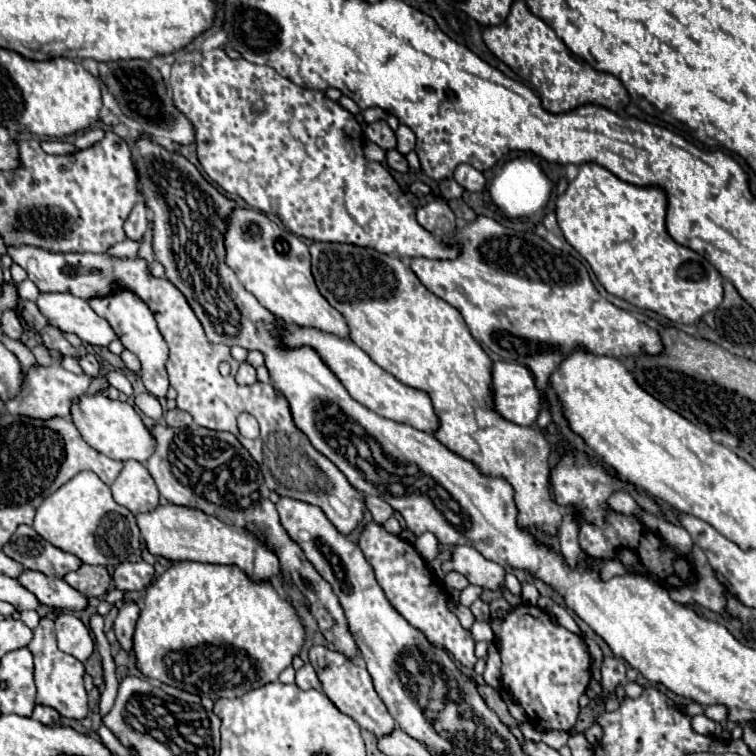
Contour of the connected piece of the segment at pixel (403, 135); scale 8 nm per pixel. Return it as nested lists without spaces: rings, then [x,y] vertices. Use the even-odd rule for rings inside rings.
[[[398,126],[398,130],[396,130],[396,140],[398,140],[396,150],[398,150],[402,156],[406,156],[408,152],[414,150],[416,138],[414,138],[414,132],[412,132],[410,128],[406,128],[406,126]]]

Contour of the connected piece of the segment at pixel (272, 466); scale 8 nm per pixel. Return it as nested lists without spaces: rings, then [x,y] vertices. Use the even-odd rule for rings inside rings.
[[[8,248],[8,254],[18,266],[28,272],[28,278],[38,286],[40,292],[72,292],[74,296],[80,296],[84,300],[112,296],[120,290],[130,290],[140,296],[152,310],[158,330],[162,332],[170,348],[166,370],[170,376],[170,386],[178,392],[178,408],[192,414],[198,426],[232,432],[250,452],[250,456],[260,464],[266,486],[272,492],[322,508],[326,518],[336,526],[342,536],[348,536],[362,522],[364,514],[368,512],[364,504],[364,494],[358,492],[338,470],[338,466],[324,454],[320,454],[310,444],[306,434],[296,428],[288,400],[272,384],[254,382],[252,386],[238,386],[234,382],[238,362],[230,356],[230,346],[208,342],[204,328],[190,308],[186,296],[168,278],[154,278],[148,270],[146,260],[118,258],[110,254],[58,254],[42,252],[40,248]],[[222,360],[230,362],[232,366],[228,378],[218,372]],[[240,412],[248,412],[258,420],[260,438],[248,440],[240,436],[236,426],[236,416]],[[330,496],[336,496],[344,504],[346,518],[330,506]]]

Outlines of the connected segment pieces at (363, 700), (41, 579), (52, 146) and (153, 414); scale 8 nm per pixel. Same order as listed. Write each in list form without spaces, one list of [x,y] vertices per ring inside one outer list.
[[[312,646],[308,650],[308,660],[318,674],[318,680],[322,682],[322,692],[330,698],[330,702],[340,712],[348,714],[354,722],[358,722],[362,728],[370,730],[374,736],[384,736],[386,732],[392,732],[394,718],[390,716],[382,698],[376,694],[360,652],[350,659],[330,646],[328,646],[328,650],[324,646]]]
[[[22,570],[16,580],[20,586],[30,590],[44,606],[66,610],[82,610],[86,606],[86,598],[60,578],[50,578],[34,570]]]
[[[44,140],[42,150],[46,154],[72,154],[76,148],[74,148],[74,144],[68,144],[62,140]]]
[[[144,392],[136,396],[135,404],[145,415],[154,420],[158,420],[158,414],[161,415],[163,413],[158,399],[148,392]]]

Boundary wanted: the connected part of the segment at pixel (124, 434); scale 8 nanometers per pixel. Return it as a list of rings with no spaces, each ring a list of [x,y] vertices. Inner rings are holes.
[[[82,394],[78,400],[72,402],[70,406],[70,418],[74,422],[74,426],[78,428],[78,432],[82,434],[82,438],[98,452],[106,454],[108,458],[114,460],[138,460],[138,462],[146,462],[148,456],[154,450],[154,438],[150,436],[148,428],[144,426],[144,422],[140,420],[138,412],[120,400],[110,400],[106,396],[90,396],[90,394]]]

